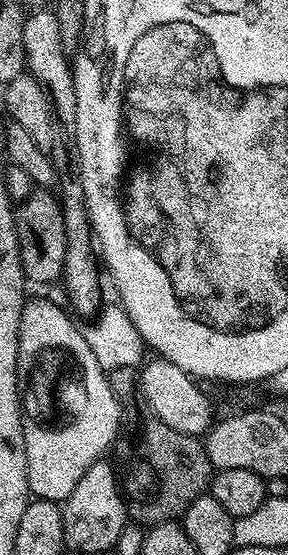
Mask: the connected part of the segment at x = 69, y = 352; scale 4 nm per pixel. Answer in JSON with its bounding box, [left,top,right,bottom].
[16,297,122,505]

